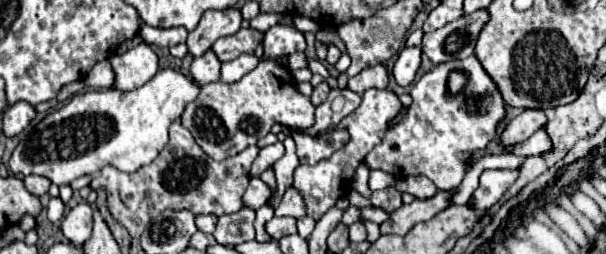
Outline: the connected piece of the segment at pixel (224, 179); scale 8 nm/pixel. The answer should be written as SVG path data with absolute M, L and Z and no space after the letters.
M173 122L167 146L159 152L159 156L151 164L141 166L135 174L125 174L125 172L119 172L119 170L107 166L93 178L93 182L95 182L95 186L101 186L101 188L107 190L107 208L109 208L113 220L119 222L131 234L131 238L141 238L143 230L147 228L147 220L155 218L159 212L163 212L167 208L169 210L187 208L193 214L215 214L215 216L239 212L243 208L241 196L243 196L243 192L247 188L249 170L251 170L251 164L257 158L257 154L259 154L259 148L249 146L247 150L239 152L233 158L225 158L221 162L215 162L199 148L199 144L193 140L191 132L187 128L183 128L181 122Z

